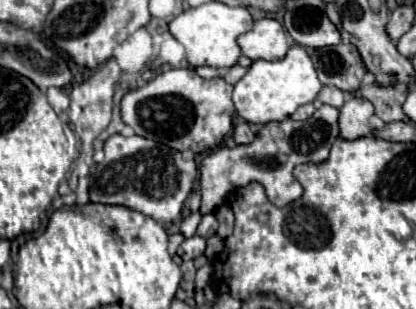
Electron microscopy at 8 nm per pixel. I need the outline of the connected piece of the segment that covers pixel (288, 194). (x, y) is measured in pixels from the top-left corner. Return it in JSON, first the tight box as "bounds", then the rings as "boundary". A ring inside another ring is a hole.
{"bounds":[200,104,338,214],"boundary":[[[320,104],[312,118],[304,122],[296,120],[282,120],[282,122],[268,122],[256,136],[252,144],[236,146],[236,148],[218,148],[210,152],[200,166],[200,188],[202,188],[202,206],[200,212],[208,214],[214,212],[222,202],[224,196],[238,186],[246,186],[248,182],[256,180],[266,188],[266,194],[274,206],[286,206],[302,196],[300,182],[292,176],[294,166],[302,162],[322,162],[328,158],[328,152],[338,138],[338,110],[328,104]]]}

